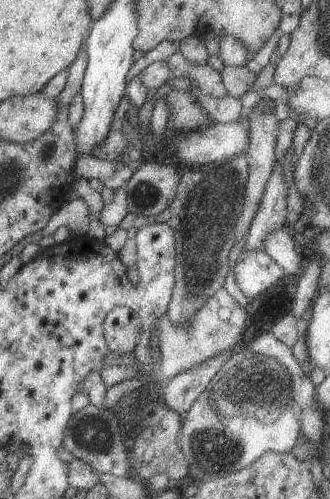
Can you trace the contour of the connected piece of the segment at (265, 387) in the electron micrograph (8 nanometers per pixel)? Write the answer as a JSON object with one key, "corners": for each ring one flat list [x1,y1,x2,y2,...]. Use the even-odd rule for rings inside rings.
{"corners":[[245,347,237,348,208,381,198,397,195,397,190,410,181,416,178,445,189,469,188,481,197,483,237,472,250,465,266,450,290,452,300,432,299,412,299,405,291,398,288,372,282,364,271,357,253,354]]}

